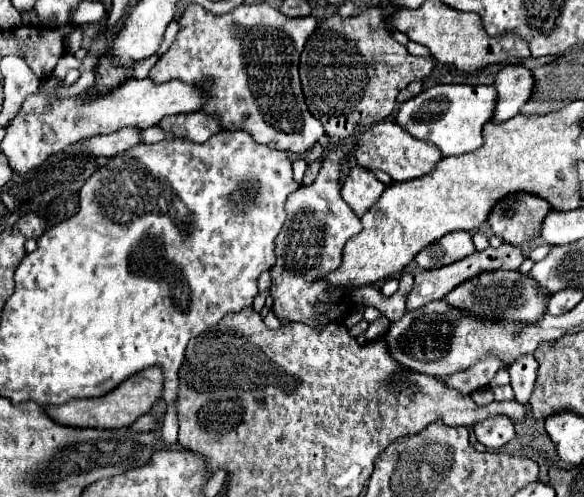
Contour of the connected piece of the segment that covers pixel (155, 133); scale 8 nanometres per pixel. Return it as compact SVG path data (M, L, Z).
M159 125L141 129L141 140L146 144L154 144L162 140L174 140L175 135L164 132Z

